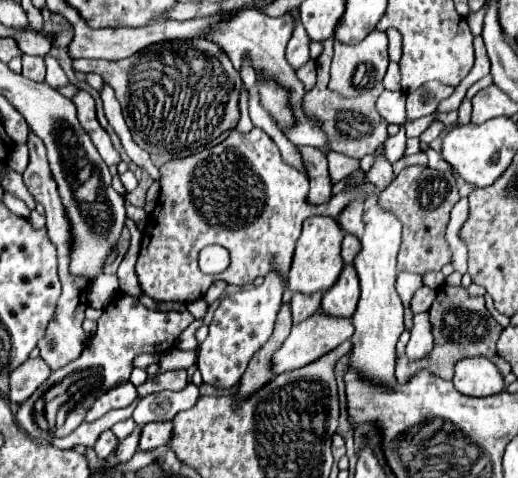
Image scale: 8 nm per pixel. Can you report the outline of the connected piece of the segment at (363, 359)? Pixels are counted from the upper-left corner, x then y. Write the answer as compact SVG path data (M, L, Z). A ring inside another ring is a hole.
M378 194L366 196L364 200L352 200L346 204L344 212L338 216L340 226L354 234L360 240L360 252L354 258L354 268L360 278L360 300L356 308L356 316L352 316L352 322L356 326L356 332L352 336L352 368L356 368L366 378L394 386L394 356L396 356L396 342L400 334L404 332L404 318L402 318L402 302L396 294L394 282L396 282L396 256L400 250L400 236L402 236L402 224L396 220L396 216L388 210L382 210L378 206Z

